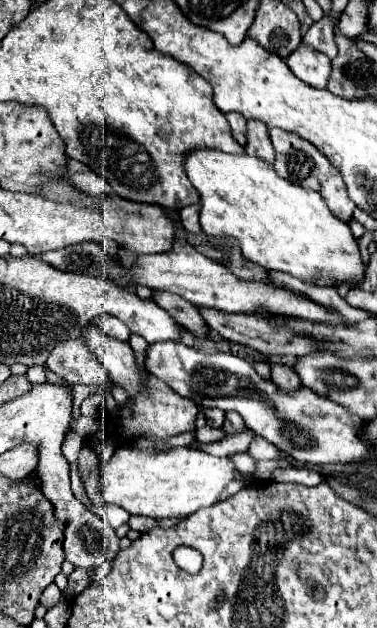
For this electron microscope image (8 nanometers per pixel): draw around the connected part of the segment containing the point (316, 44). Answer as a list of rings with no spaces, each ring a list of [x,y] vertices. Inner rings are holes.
[[[324,16],[320,22],[314,22],[308,32],[304,34],[304,42],[314,50],[320,50],[330,60],[336,56],[338,48],[334,42],[334,22],[330,16]]]

